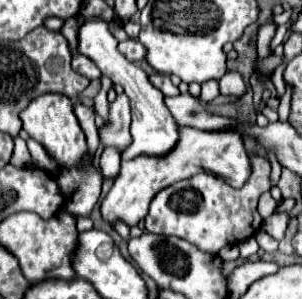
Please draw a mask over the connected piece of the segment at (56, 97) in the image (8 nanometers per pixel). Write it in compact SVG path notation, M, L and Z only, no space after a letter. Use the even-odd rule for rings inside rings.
M43 94L37 96L25 110L23 114L19 114L21 122L23 122L23 130L35 138L37 142L41 142L47 152L51 154L51 158L55 162L59 162L63 168L75 166L79 162L85 160L87 156L87 142L85 142L85 134L79 126L79 120L73 112L73 100L63 96L63 94Z

